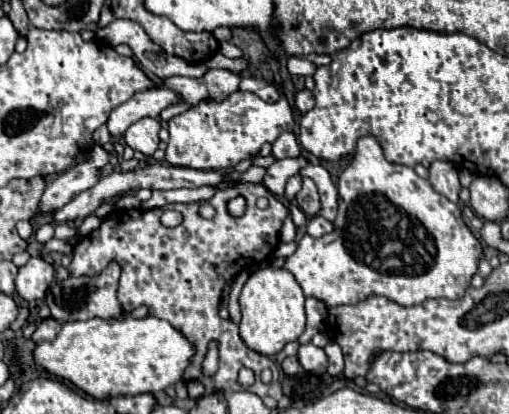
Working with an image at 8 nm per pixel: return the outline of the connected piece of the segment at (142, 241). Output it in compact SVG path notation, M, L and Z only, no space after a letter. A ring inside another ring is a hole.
M240 184L226 190L216 190L216 194L208 200L214 206L216 214L210 220L204 220L198 214L200 204L168 204L164 208L154 210L120 210L110 212L100 228L92 230L88 236L80 238L74 246L74 258L70 264L72 276L82 274L98 274L112 260L122 266L118 298L124 312L132 312L138 306L146 306L150 316L158 316L168 320L176 330L180 330L194 346L196 356L192 358L192 366L186 370L184 380L200 380L208 390L214 392L234 392L234 390L250 390L264 398L268 394L268 384L262 384L262 370L272 370L274 382L278 380L278 364L254 350L250 350L242 338L238 336L238 326L230 320L222 320L218 316L220 296L224 284L232 282L232 278L246 266L256 266L262 260L270 258L278 248L280 228L288 214L288 208L262 184ZM236 196L246 198L246 212L242 216L232 216L228 212L228 202ZM258 202L266 202L264 208ZM164 210L178 210L184 220L176 228L166 228L160 222ZM206 326L210 326L210 338L218 338L218 370L212 376L202 372L202 362L208 352L206 342ZM246 366L254 370L256 382L248 388L238 384L238 372Z

